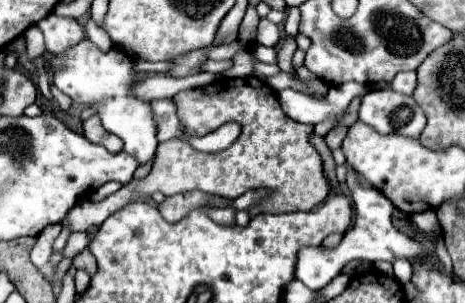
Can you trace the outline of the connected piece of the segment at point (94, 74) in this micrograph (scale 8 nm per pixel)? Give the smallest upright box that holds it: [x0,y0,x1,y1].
[51,40,159,166]

